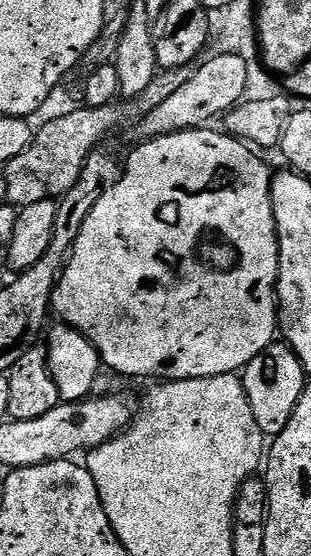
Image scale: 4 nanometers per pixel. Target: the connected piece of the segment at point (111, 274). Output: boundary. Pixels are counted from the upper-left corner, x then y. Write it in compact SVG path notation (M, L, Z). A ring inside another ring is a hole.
M201 127L198 129L184 129L181 133L168 133L164 137L154 137L145 140L145 145L138 146L129 155L128 165L126 161L118 183L106 190L102 195L102 199L98 199L98 203L94 203L94 211L90 211L90 215L86 215L86 219L82 223L82 231L78 231L78 239L74 243L71 253L68 255L64 272L60 274L60 279L56 283L56 290L52 293L51 308L54 310L55 316L56 313L60 316L57 318L63 324L71 325L73 329L77 329L80 334L88 338L89 343L99 351L101 362L107 368L109 365L114 372L121 373L124 377L156 377L152 379L185 381L191 377L217 377L223 373L239 374L244 366L251 363L267 345L273 344L277 340L278 298L276 295L276 283L280 280L280 240L276 234L276 209L272 206L272 178L274 173L273 170L268 170L258 158L252 157L251 151L253 152L253 150L243 140L237 139L235 136L233 137L227 137L224 133L215 133L212 127ZM232 161L248 161L248 165L242 166L241 169L236 169L236 165Z

